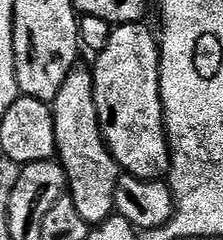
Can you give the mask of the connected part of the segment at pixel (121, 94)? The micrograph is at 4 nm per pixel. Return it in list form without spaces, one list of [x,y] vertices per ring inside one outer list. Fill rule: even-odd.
[[[143,22],[122,23],[113,26],[110,42],[95,56],[92,84],[100,128],[108,151],[116,159],[116,166],[123,174],[139,179],[160,179],[167,176],[172,154],[168,152],[168,133],[164,130],[164,102],[160,96],[160,44]]]

